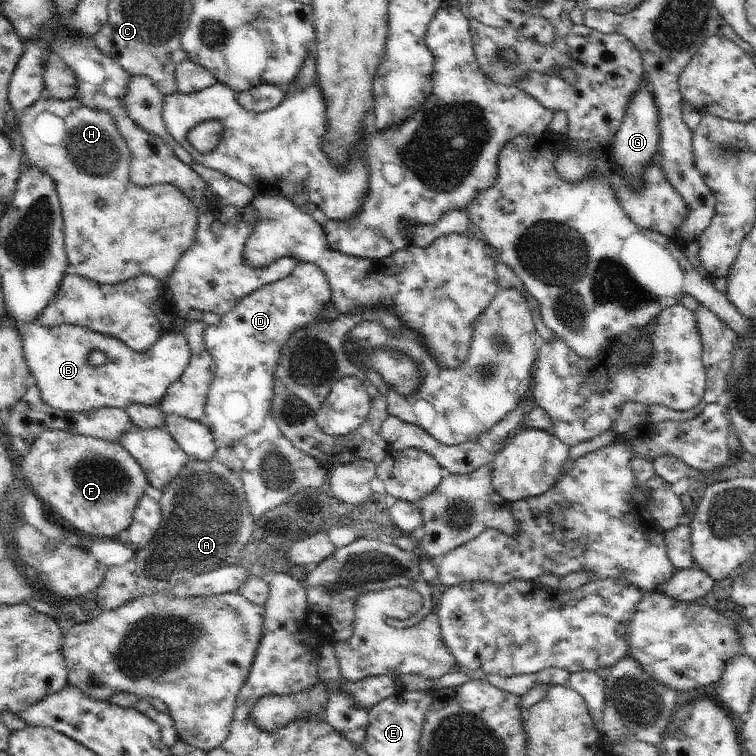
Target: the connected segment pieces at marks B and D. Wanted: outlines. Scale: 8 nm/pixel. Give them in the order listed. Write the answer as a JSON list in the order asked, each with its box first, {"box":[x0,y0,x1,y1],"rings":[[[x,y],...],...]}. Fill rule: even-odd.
[{"box":[17,323,193,412],"rings":[[[20,323],[17,329],[31,379],[42,400],[64,412],[98,412],[98,408],[124,409],[132,404],[158,406],[170,386],[184,373],[193,355],[189,338],[181,332],[171,331],[160,336],[150,346],[150,350],[135,352],[114,336],[106,336],[74,324],[52,327]],[[94,350],[102,351],[108,362],[98,367],[90,365],[89,355]]]},{"box":[199,262,331,447],"rings":[[[299,262],[289,276],[242,298],[218,324],[208,325],[199,334],[202,346],[217,366],[204,406],[204,422],[212,434],[224,437],[231,442],[229,447],[234,447],[247,435],[261,430],[273,404],[274,374],[282,346],[298,328],[317,321],[318,314],[330,300],[331,287],[326,272],[316,264]]]}]

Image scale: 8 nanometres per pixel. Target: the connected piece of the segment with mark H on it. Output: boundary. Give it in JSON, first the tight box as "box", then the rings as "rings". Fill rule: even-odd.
{"box":[18,98,198,285],"rings":[[[72,98],[66,101],[62,100],[38,100],[27,112],[18,117],[18,130],[22,134],[23,144],[23,170],[32,170],[40,168],[46,172],[56,184],[56,192],[61,202],[61,212],[63,215],[65,252],[69,263],[67,273],[76,274],[89,280],[94,280],[99,284],[116,285],[120,282],[126,282],[140,274],[146,274],[158,278],[158,280],[168,280],[172,270],[176,268],[176,262],[180,260],[182,254],[196,241],[196,232],[198,224],[198,208],[196,204],[186,198],[186,194],[178,191],[178,188],[172,184],[160,184],[148,187],[138,187],[130,182],[130,152],[126,148],[126,142],[120,136],[114,118],[108,112],[98,110],[98,108],[88,108],[78,102],[78,98]]]}

